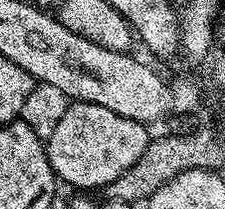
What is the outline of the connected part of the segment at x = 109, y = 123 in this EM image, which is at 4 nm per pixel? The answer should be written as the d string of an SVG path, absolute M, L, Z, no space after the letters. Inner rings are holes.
M76 101L68 104L64 115L57 122L53 133L45 140L47 158L56 178L79 191L102 190L113 179L125 175L145 151L149 134L148 126L141 121L125 119L109 107L97 103Z

